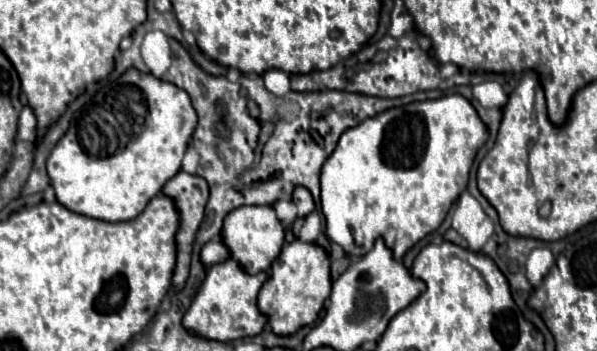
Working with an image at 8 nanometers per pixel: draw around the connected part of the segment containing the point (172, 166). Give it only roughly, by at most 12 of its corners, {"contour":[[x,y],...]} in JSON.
{"contour":[[129,69],[47,159],[57,201],[135,219],[181,171],[189,95]]}

